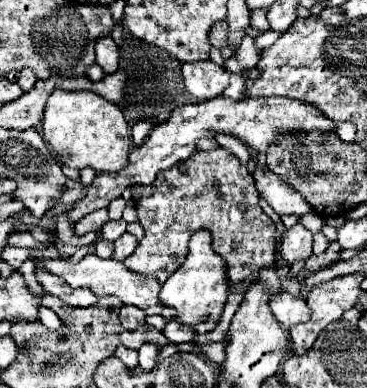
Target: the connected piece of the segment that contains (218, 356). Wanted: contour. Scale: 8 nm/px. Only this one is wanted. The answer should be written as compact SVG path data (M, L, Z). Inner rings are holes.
M225 337L223 341L219 341L219 343L201 345L199 349L201 349L201 353L203 353L211 363L215 363L217 367L221 367L221 365L223 365L223 347L227 347L227 337Z

